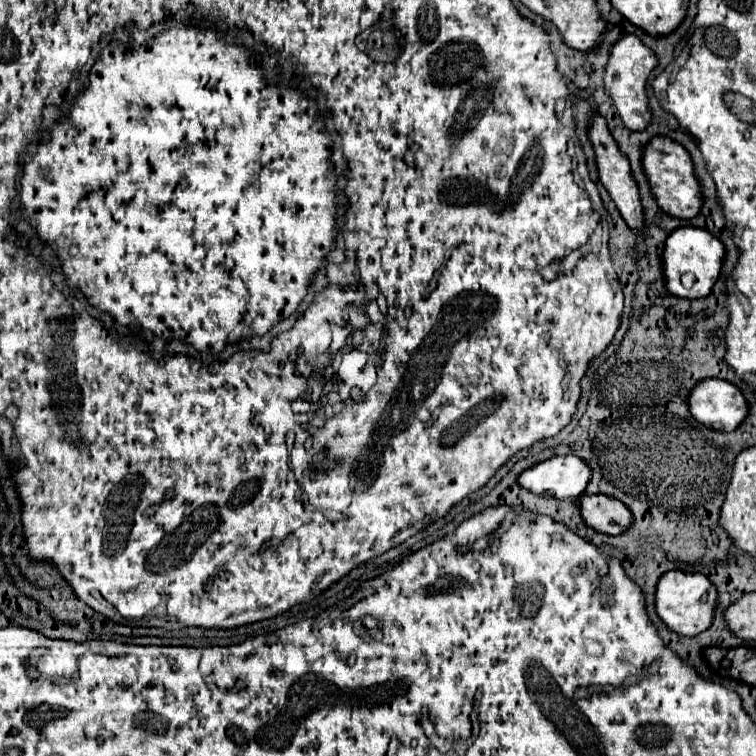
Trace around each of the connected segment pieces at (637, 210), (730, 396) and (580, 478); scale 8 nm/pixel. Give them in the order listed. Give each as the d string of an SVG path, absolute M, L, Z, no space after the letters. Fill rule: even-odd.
M594 113L592 119L590 119L590 127L588 127L588 135L590 135L590 141L592 141L592 147L594 147L594 153L596 153L596 165L598 165L598 177L602 181L602 185L606 187L606 191L610 193L612 201L616 203L618 211L622 213L624 221L632 227L632 229L638 229L638 223L642 223L642 207L640 207L640 199L638 199L638 189L636 189L636 183L630 175L630 165L628 165L628 159L618 151L616 147L616 141L612 139L610 131L608 131L608 125L606 125L606 119L600 115L600 113Z
M702 379L688 395L690 415L712 431L734 431L748 405L740 389L724 379Z
M574 455L550 457L522 471L516 479L520 487L544 497L568 499L584 493L590 481L590 467Z

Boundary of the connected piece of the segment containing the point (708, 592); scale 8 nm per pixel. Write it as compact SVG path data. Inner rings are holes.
M668 571L660 577L656 585L656 613L666 623L666 627L678 635L698 635L710 623L714 615L716 603L716 587L702 573L684 573L684 571Z

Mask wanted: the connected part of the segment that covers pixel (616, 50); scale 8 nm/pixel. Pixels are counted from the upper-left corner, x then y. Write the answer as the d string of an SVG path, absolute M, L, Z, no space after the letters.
M624 35L608 51L608 63L604 67L604 89L606 89L606 95L612 99L624 125L632 131L644 131L646 125L650 123L646 79L650 71L656 67L656 63L658 61L654 59L654 53L636 35Z

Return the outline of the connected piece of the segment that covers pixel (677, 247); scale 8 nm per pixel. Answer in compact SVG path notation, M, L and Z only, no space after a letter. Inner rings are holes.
M690 225L674 229L666 237L664 251L662 251L662 275L664 275L664 285L668 293L676 297L686 297L686 299L706 297L720 275L722 259L724 259L724 245L712 233L698 227L690 227ZM686 275L694 277L692 285L684 285Z

